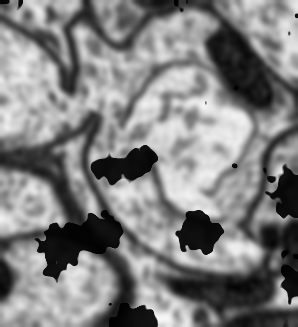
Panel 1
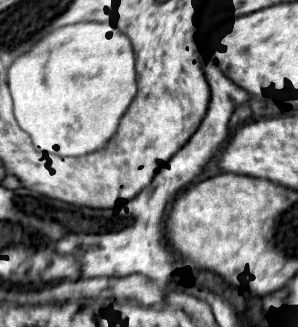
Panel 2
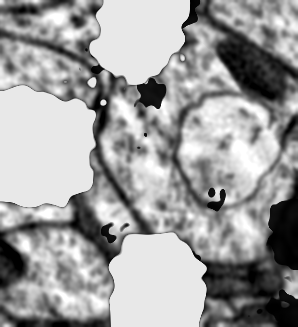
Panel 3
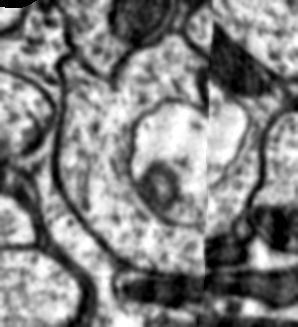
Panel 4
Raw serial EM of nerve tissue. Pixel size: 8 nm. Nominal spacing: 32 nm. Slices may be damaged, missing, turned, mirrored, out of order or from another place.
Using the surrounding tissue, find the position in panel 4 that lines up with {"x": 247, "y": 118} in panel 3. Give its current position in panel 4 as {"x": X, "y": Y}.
{"x": 201, "y": 131}

